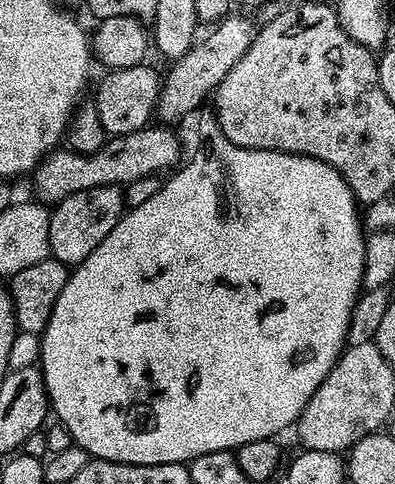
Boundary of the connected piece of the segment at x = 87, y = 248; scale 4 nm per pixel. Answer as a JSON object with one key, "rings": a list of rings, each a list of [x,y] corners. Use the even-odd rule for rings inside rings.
{"rings":[[[121,186],[90,187],[55,202],[50,219],[50,254],[63,265],[75,267],[82,264],[86,255],[114,231],[114,227],[124,216],[126,206]]]}

